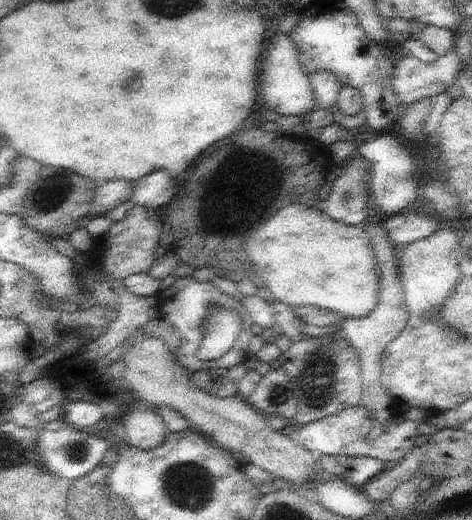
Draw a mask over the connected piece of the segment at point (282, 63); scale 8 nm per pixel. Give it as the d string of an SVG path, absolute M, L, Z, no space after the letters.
M279 33L273 38L277 44L269 48L269 56L265 62L265 78L263 78L263 96L267 105L277 114L284 116L309 115L316 106L316 99L310 82L310 76L302 68L299 52L289 35Z

